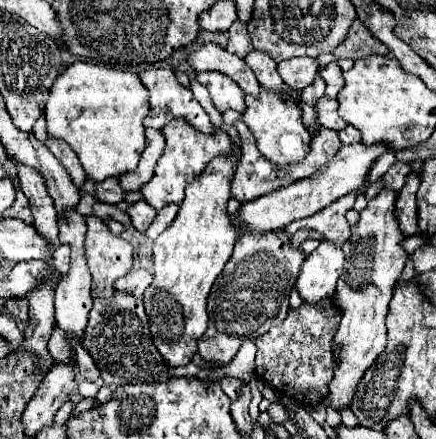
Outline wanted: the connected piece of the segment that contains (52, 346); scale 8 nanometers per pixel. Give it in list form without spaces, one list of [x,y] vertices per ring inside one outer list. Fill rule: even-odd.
[[[54,327],[52,337],[50,337],[50,341],[48,341],[48,351],[50,351],[50,355],[54,357],[54,361],[56,361],[56,363],[68,361],[68,359],[70,359],[70,355],[72,355],[72,351],[70,351],[70,347],[68,347],[66,337],[68,337],[68,333],[64,333],[64,331],[60,331],[58,327]]]

